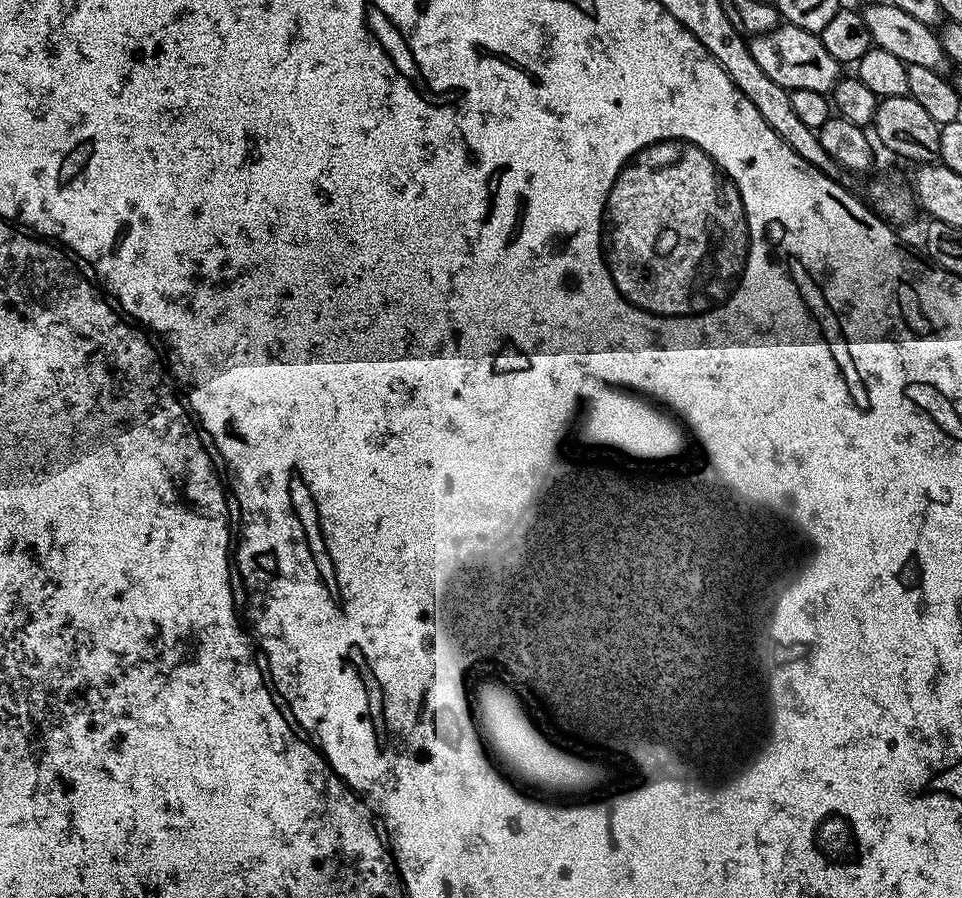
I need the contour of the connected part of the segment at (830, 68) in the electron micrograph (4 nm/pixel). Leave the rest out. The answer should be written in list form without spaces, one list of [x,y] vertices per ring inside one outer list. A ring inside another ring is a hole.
[[[781,23],[780,27],[766,34],[751,37],[748,49],[750,54],[754,54],[754,62],[758,62],[758,66],[762,66],[763,72],[770,77],[770,82],[778,82],[778,86],[789,90],[814,90],[828,94],[842,75],[842,66],[830,58],[819,35],[793,24]]]

